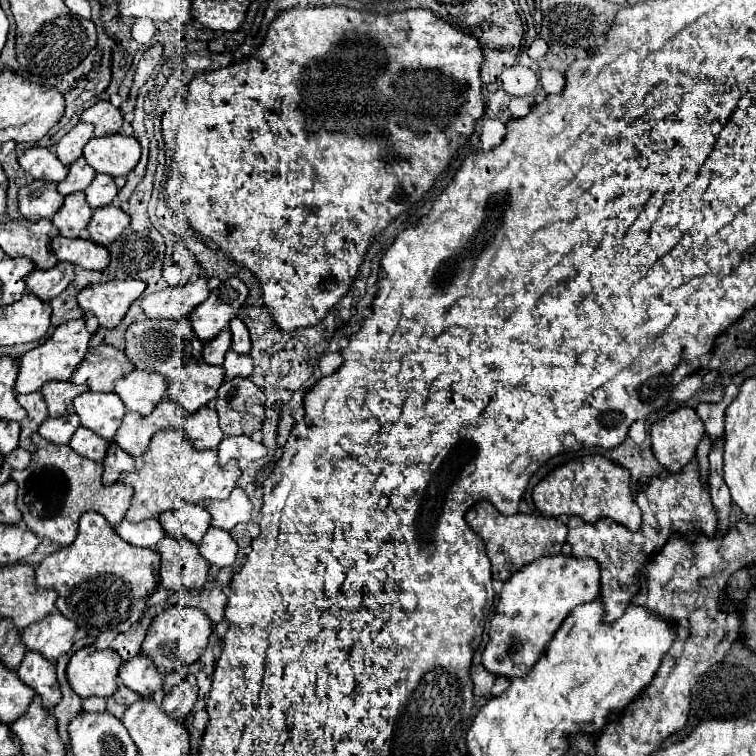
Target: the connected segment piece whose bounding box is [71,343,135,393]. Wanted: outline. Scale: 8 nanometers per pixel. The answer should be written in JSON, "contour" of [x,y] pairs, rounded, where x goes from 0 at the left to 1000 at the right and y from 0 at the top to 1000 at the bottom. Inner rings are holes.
{"contour":[[[134,454],[126,462],[118,462],[112,475],[99,488],[94,504],[97,507],[112,507],[120,517],[144,520],[149,517],[149,509],[157,499],[173,493],[179,483],[168,475],[168,470],[160,462],[152,462],[147,456]]]}

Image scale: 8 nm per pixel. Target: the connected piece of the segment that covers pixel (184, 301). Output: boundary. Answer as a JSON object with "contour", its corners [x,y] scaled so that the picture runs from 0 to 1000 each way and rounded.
{"contour":[[[263,366],[237,380],[218,380],[187,396],[187,406],[200,422],[245,422],[250,414],[276,393],[274,369]]]}

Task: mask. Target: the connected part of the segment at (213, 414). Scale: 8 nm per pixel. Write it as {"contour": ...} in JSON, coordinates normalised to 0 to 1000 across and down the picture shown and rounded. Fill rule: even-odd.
{"contour":[[[266,538],[258,549],[249,549],[242,560],[242,567],[261,594],[287,591],[296,579],[287,544],[279,538]]]}

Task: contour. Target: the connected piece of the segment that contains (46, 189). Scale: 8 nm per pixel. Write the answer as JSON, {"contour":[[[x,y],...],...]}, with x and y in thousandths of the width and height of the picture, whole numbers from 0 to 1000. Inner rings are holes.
{"contour":[[[44,239],[25,250],[25,279],[38,292],[70,287],[83,271],[83,258],[67,239]]]}

